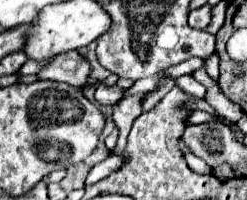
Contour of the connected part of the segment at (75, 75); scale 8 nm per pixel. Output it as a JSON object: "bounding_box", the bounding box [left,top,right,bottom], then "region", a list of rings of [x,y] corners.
{"bounding_box":[36,51,90,89],"region":[[[70,51],[54,57],[40,73],[36,73],[38,79],[64,81],[76,89],[80,89],[86,83],[88,75],[90,75],[90,65],[84,57],[80,57],[78,51]]]}

